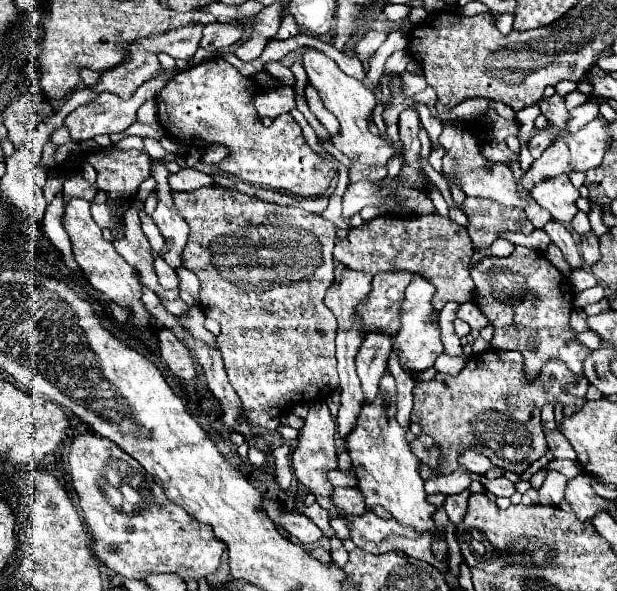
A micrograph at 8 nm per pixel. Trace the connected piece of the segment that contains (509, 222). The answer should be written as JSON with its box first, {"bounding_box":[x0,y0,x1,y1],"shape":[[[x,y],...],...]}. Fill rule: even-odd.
{"bounding_box":[463,197,533,251],"shape":[[[467,197],[463,201],[463,211],[469,219],[467,231],[477,251],[491,247],[491,243],[499,239],[499,235],[505,231],[517,233],[533,231],[533,225],[525,217],[523,209],[505,207],[489,197]]]}

